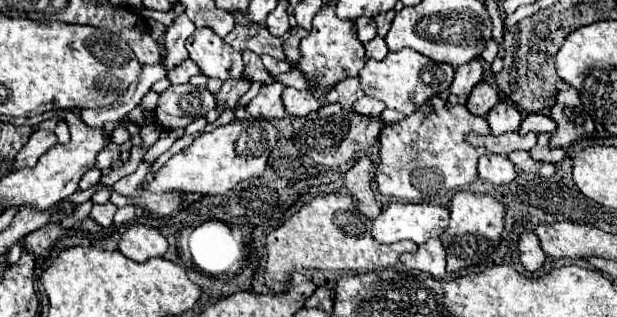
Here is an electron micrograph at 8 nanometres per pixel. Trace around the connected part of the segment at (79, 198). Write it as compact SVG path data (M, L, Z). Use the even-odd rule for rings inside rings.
M96 186L91 188L90 190L85 190L83 192L75 192L75 194L72 194L69 196L69 198L66 198L65 201L71 201L77 205L82 204L89 200L91 196L96 192L97 189L108 189L111 190L111 187L107 186Z

